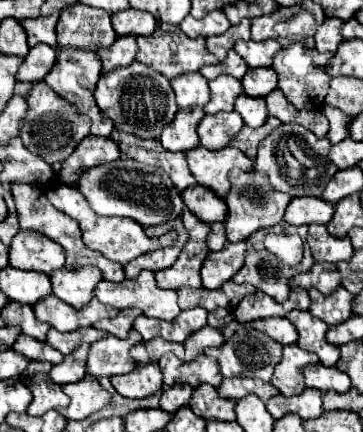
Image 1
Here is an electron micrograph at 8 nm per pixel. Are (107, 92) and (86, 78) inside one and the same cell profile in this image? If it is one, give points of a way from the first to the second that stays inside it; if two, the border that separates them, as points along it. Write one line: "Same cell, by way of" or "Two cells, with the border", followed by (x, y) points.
Two cells, with the border (103, 72), (94, 93), (95, 102), (101, 118), (103, 120), (110, 120), (116, 133)

